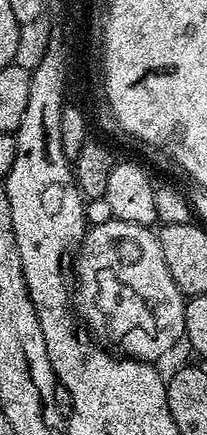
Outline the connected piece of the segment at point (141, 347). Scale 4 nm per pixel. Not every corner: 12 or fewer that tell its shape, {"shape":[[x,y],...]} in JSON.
{"shape":[[115,218],[75,257],[79,319],[109,349],[156,362],[186,299],[159,235]]}

